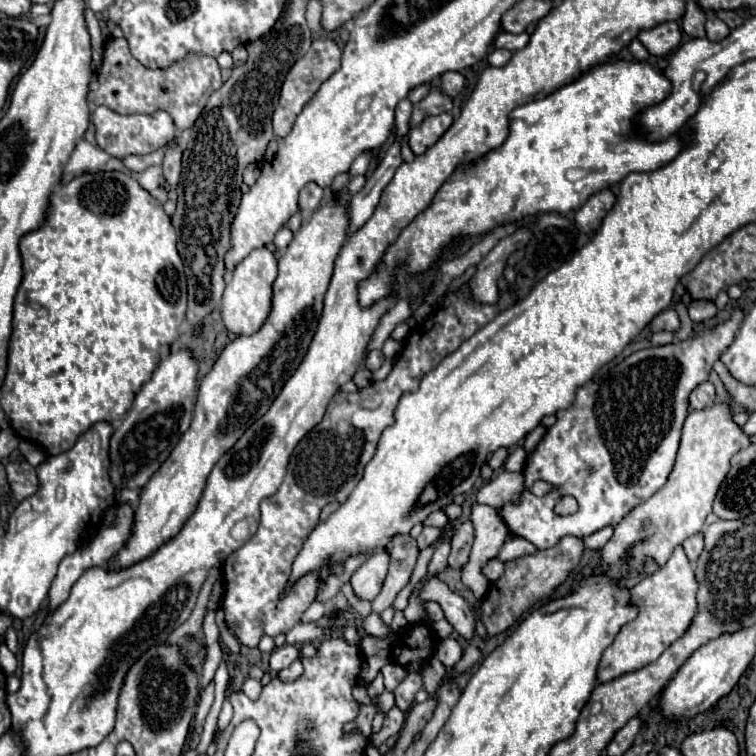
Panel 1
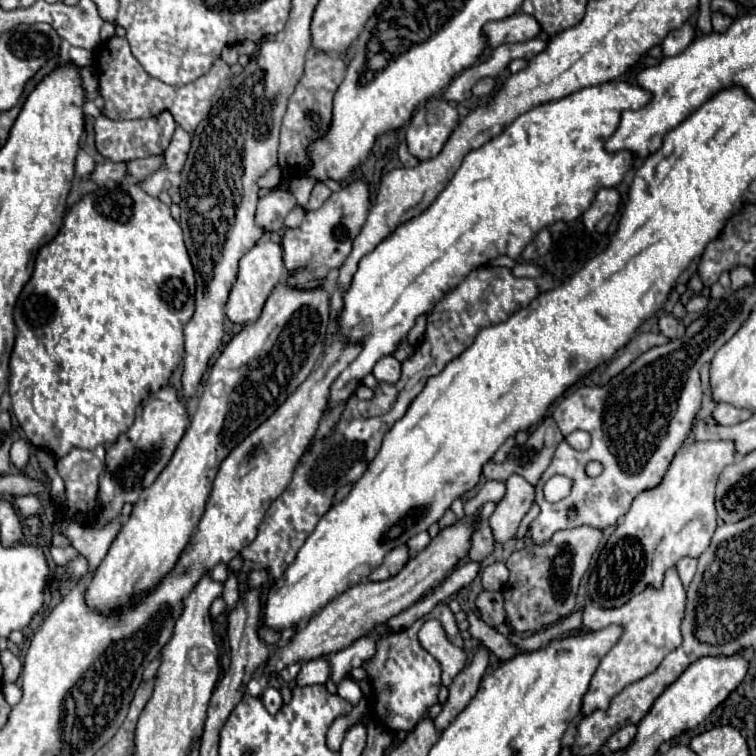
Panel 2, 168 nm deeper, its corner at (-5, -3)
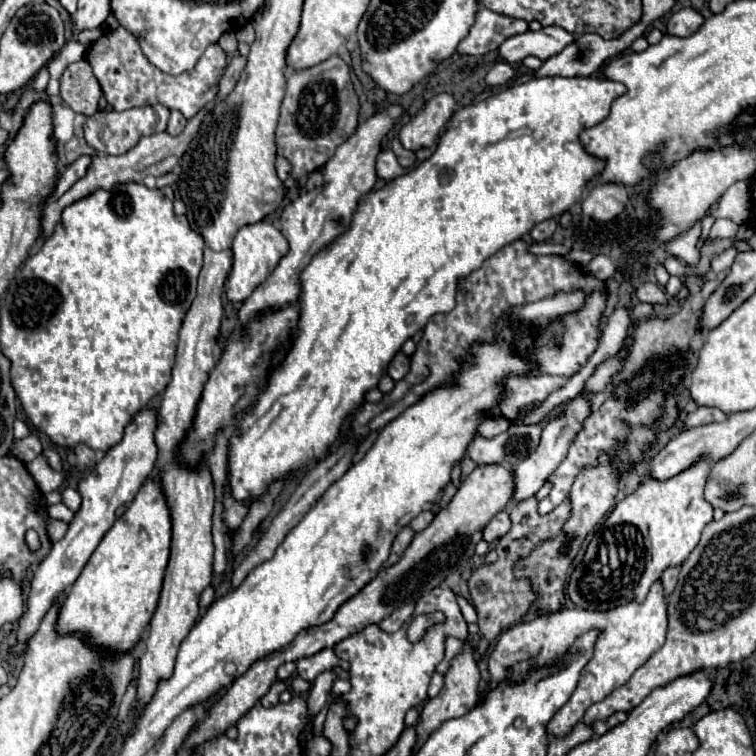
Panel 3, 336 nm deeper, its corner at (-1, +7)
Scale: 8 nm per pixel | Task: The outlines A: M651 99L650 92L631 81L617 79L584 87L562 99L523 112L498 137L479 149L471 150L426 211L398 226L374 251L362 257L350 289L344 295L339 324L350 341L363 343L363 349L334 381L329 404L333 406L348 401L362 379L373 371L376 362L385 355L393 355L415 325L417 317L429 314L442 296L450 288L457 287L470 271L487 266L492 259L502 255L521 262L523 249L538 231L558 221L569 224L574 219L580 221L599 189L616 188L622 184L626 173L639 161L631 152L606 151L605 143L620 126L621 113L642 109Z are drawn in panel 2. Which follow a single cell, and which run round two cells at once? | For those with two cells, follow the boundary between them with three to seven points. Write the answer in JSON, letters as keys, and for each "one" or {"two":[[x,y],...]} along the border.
{"A":"one"}

